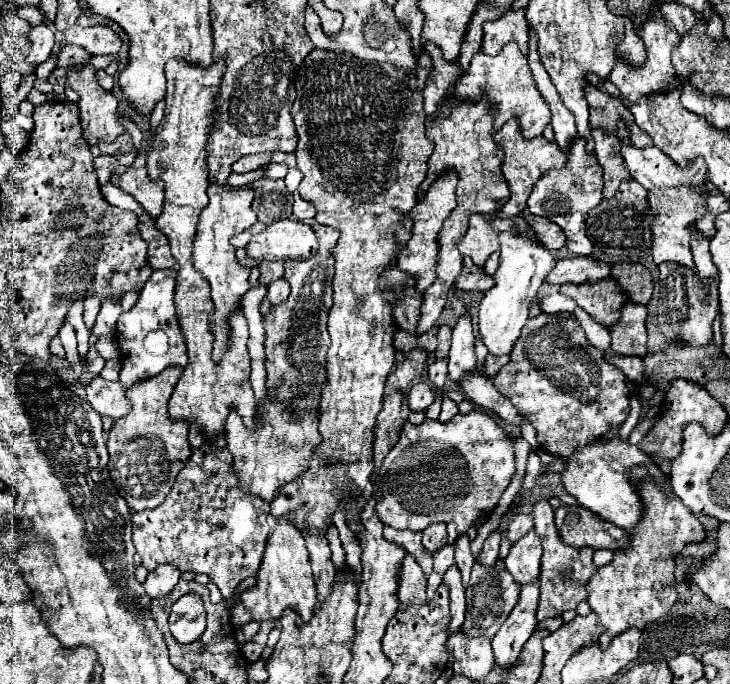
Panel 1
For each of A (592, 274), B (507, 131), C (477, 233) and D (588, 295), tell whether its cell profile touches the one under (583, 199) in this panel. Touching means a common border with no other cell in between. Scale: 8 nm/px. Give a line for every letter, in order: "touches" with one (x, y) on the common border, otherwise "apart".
A: touches (588, 257)
B: touches (542, 176)
C: apart
D: apart

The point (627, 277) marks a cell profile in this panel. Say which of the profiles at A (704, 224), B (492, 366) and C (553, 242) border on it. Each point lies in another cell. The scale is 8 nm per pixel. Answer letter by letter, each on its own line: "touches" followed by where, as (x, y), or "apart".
A: apart
B: apart
C: apart

